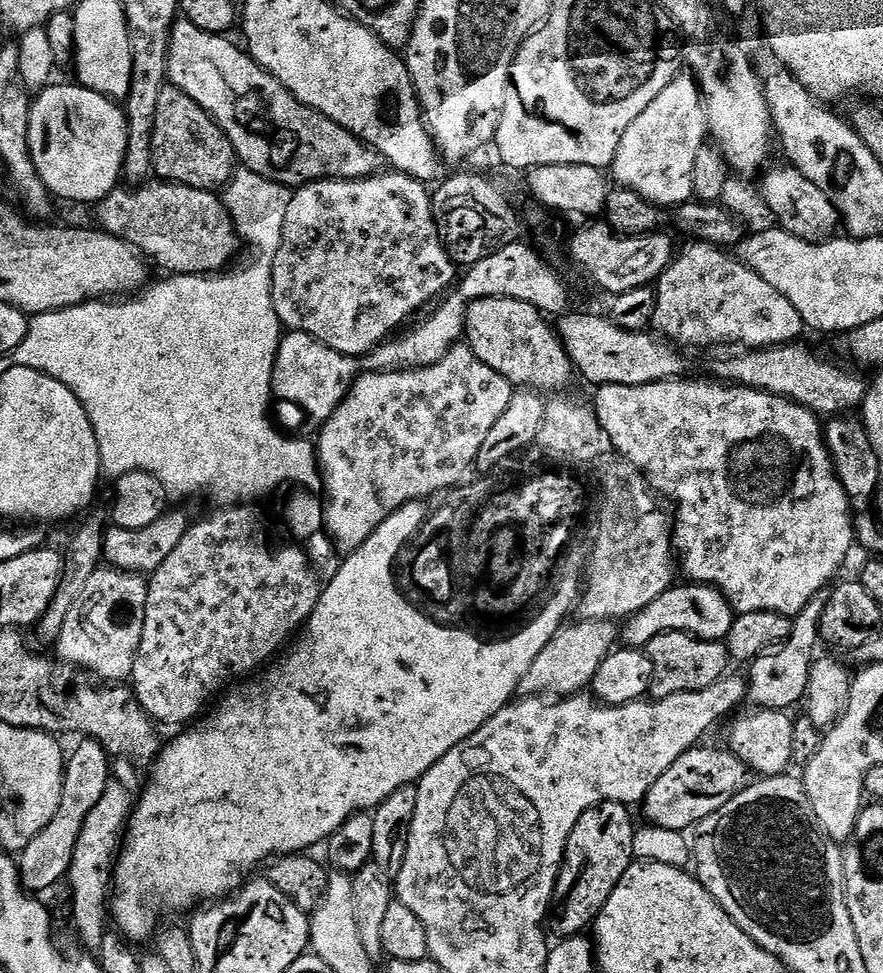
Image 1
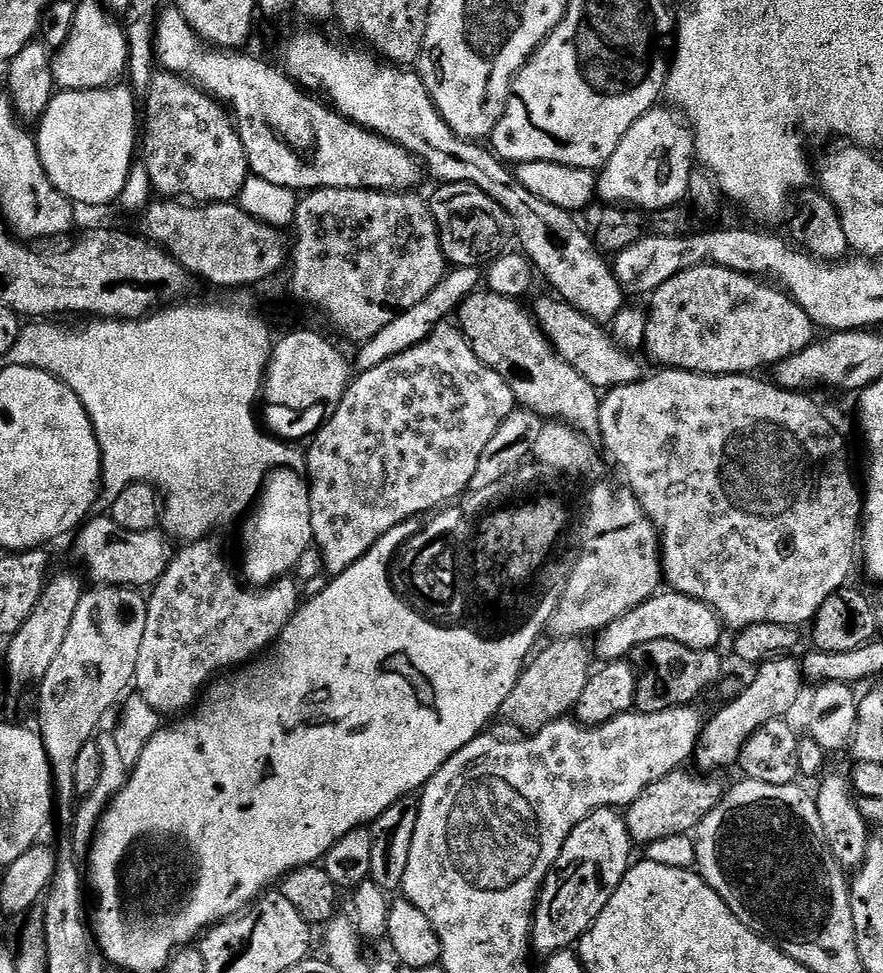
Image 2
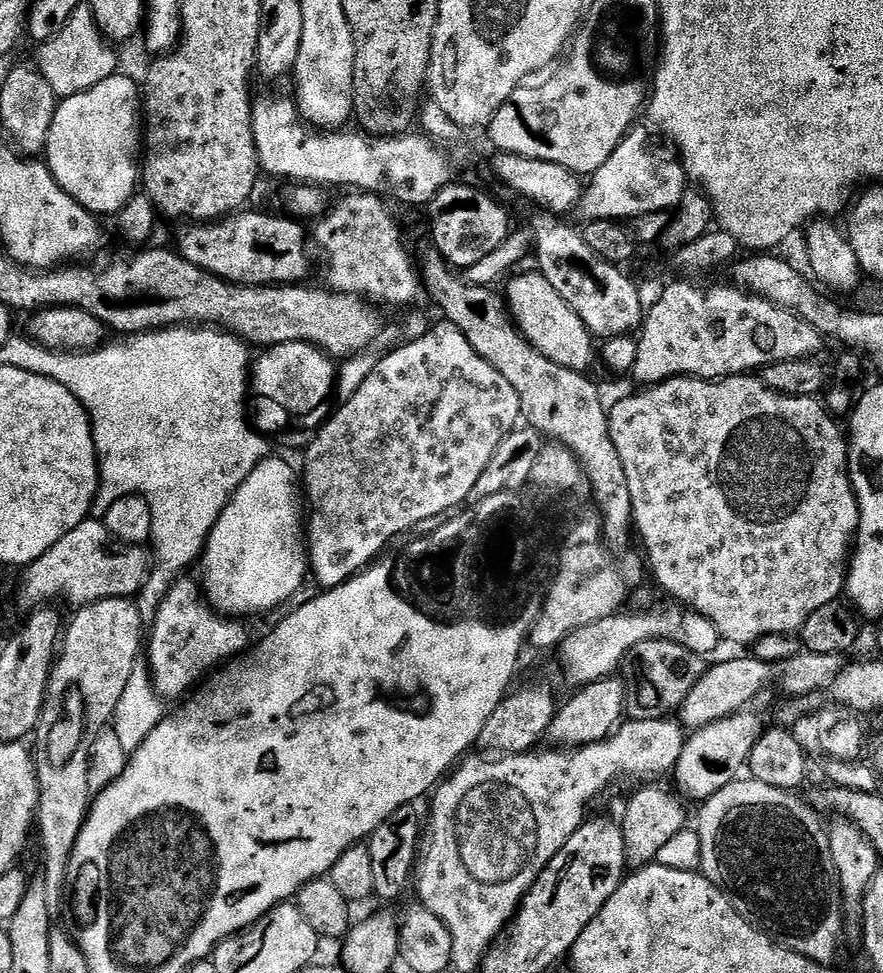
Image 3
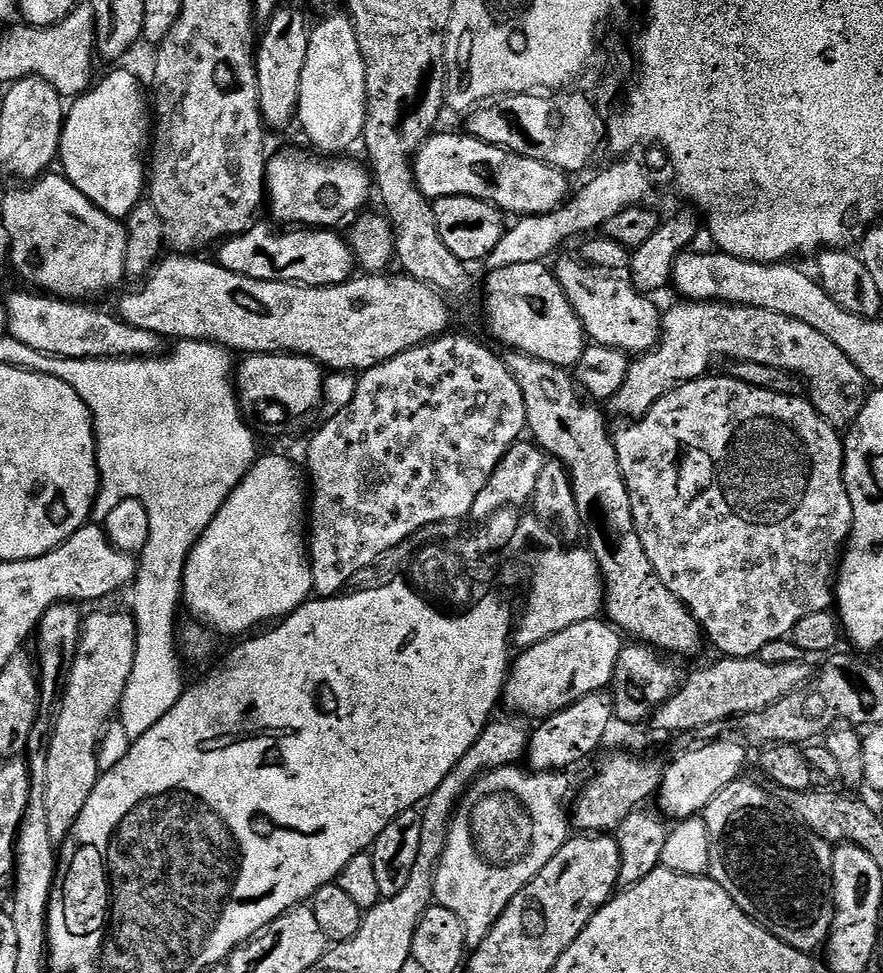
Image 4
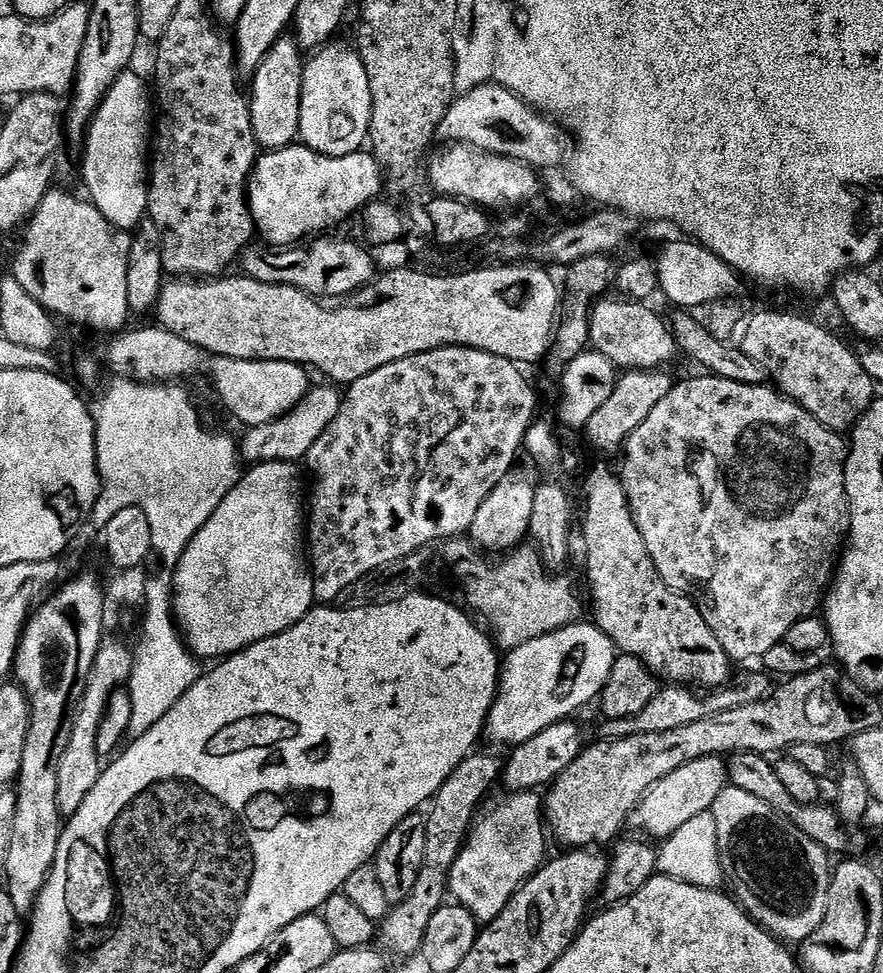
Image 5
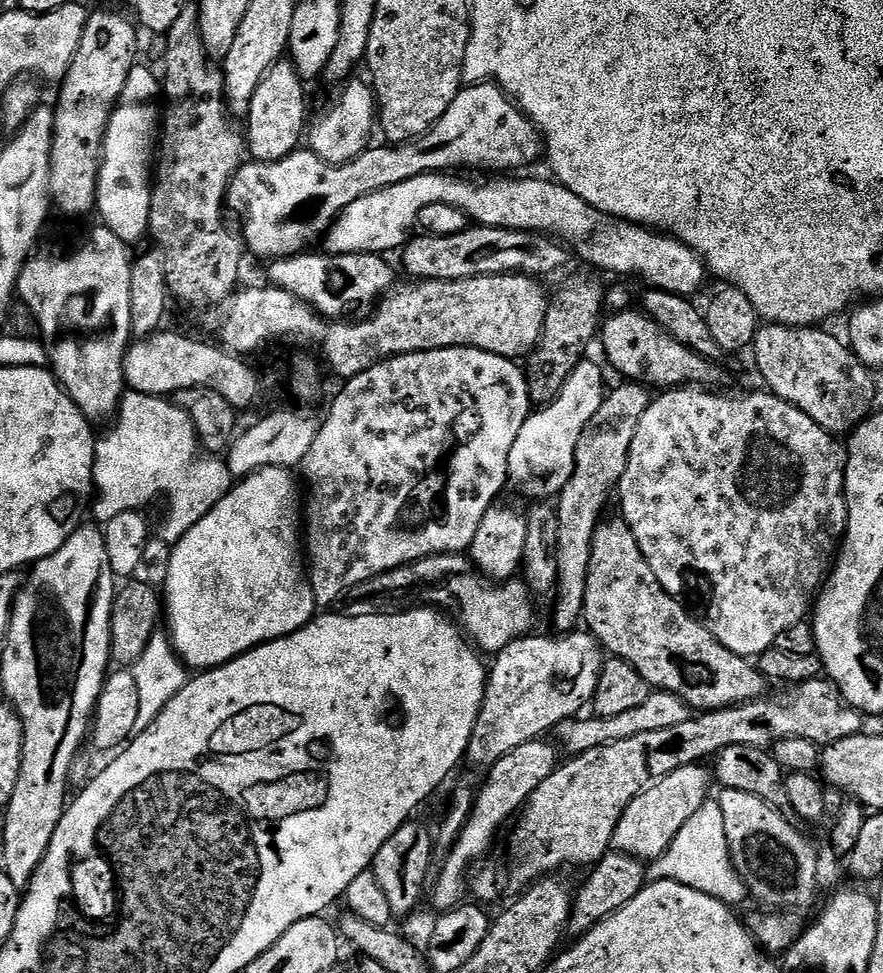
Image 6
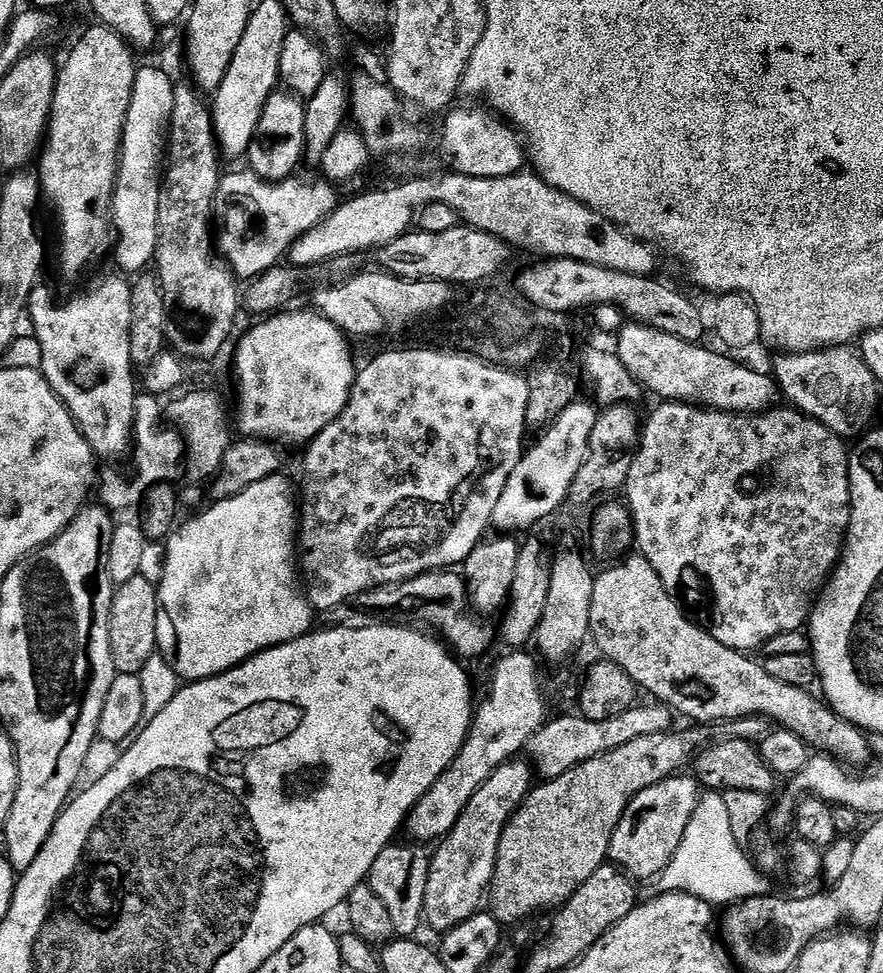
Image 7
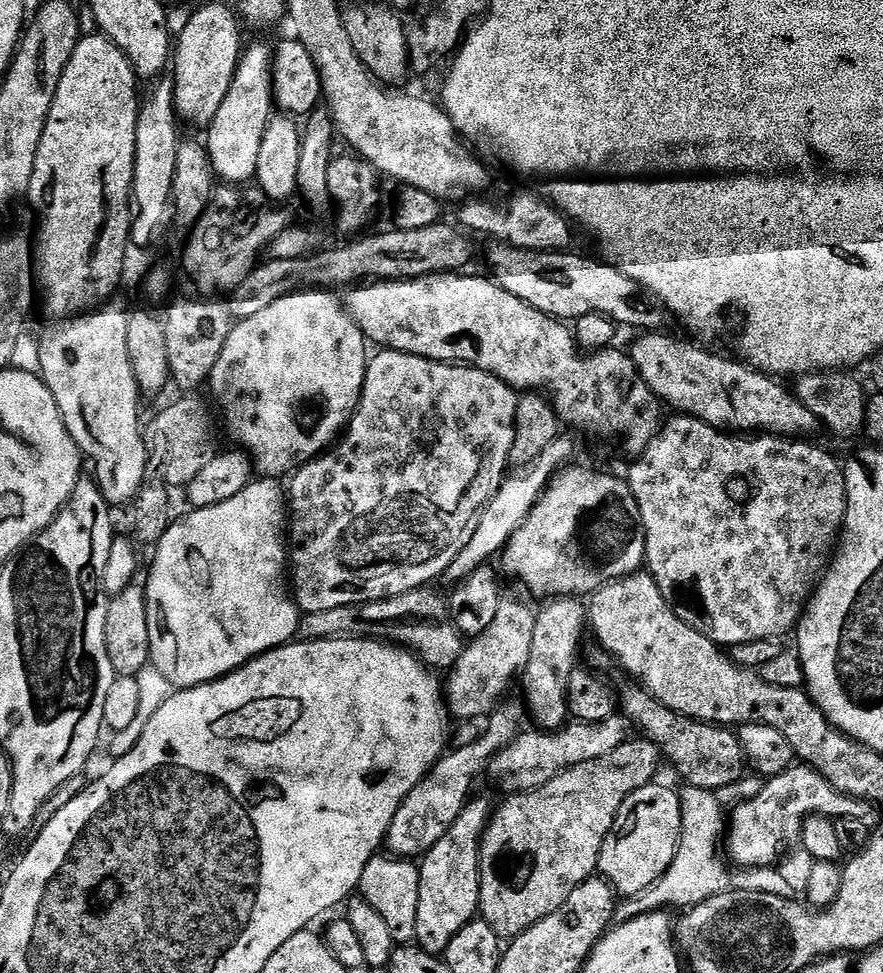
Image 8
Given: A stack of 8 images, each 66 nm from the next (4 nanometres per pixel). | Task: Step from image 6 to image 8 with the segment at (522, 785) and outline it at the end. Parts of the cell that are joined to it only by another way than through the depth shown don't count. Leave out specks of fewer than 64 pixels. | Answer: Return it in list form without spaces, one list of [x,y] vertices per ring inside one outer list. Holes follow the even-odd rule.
[[[469,799],[468,805],[458,814],[454,826],[446,830],[442,838],[438,838],[436,845],[419,861],[420,881],[418,882],[418,922],[416,923],[415,943],[422,950],[432,956],[440,956],[446,946],[454,939],[454,934],[462,930],[471,920],[477,919],[480,911],[480,843],[484,831],[488,828],[488,821],[492,819],[494,804],[488,800]]]

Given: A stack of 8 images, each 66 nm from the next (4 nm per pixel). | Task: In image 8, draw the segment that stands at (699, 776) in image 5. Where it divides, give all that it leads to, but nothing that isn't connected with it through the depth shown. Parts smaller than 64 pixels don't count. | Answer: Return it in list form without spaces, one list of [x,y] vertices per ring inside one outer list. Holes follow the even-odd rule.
[[[660,783],[642,786],[622,802],[622,810],[618,810],[618,818],[602,846],[598,872],[610,881],[617,897],[634,898],[673,871],[682,834],[682,806],[679,791]]]

